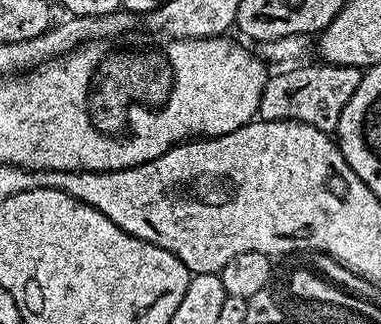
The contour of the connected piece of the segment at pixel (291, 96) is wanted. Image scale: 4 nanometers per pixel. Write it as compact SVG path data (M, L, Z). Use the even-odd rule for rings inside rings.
M309 63L286 67L278 71L281 72L278 76L270 75L261 95L260 119L298 120L315 126L320 132L336 133L337 123L343 114L343 106L351 102L351 94L355 94L361 81L362 69L342 64Z

